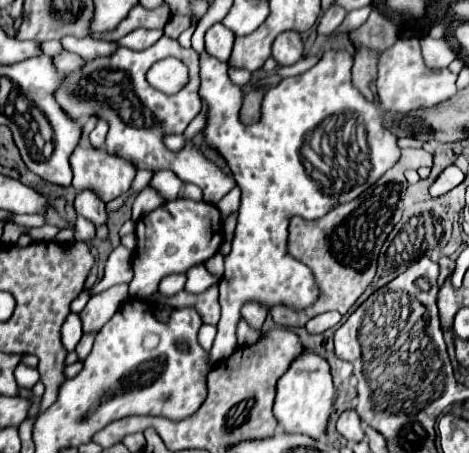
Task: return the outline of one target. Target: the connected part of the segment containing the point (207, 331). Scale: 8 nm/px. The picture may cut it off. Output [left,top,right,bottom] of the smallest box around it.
[199,324,217,350]

